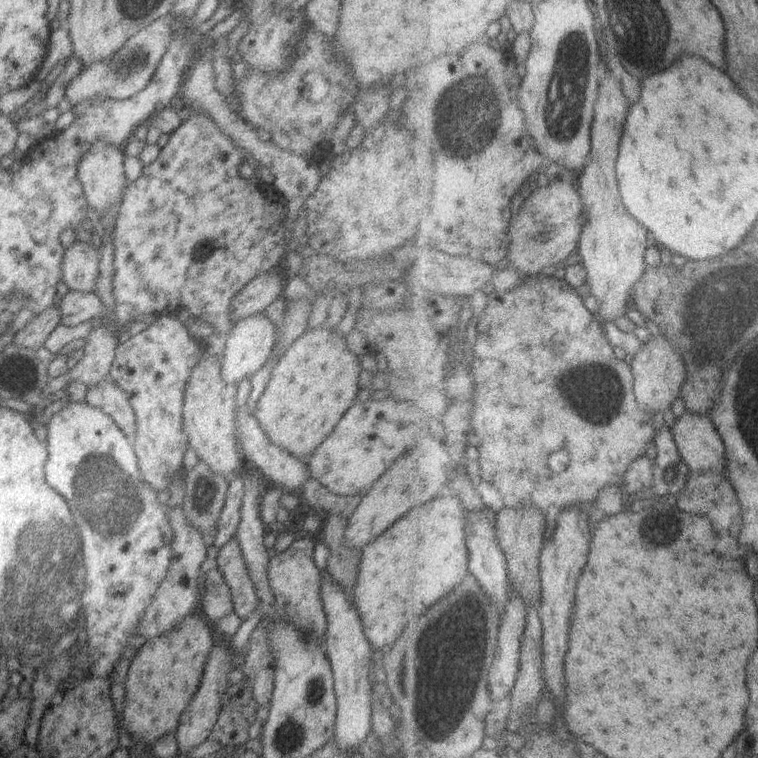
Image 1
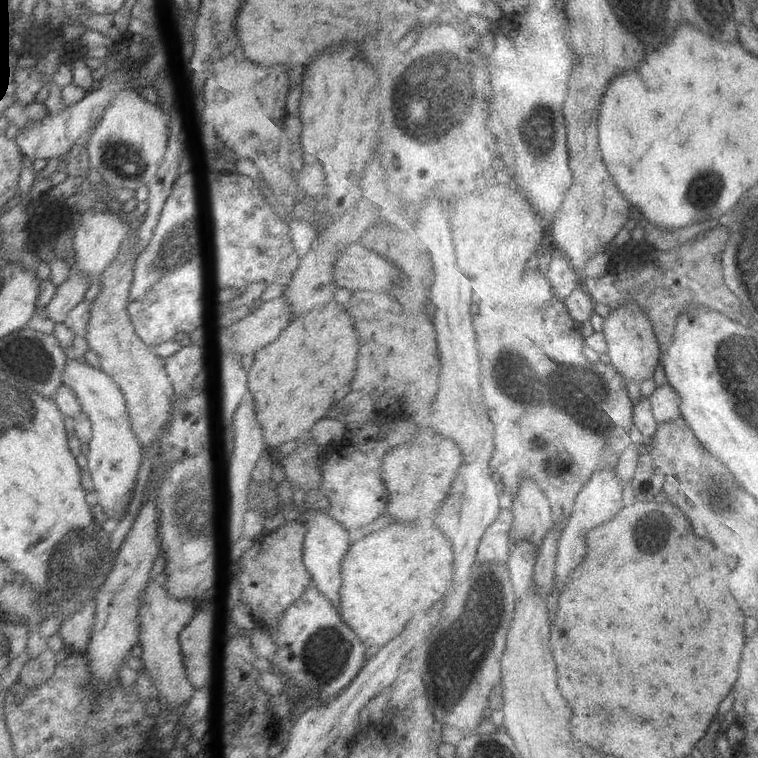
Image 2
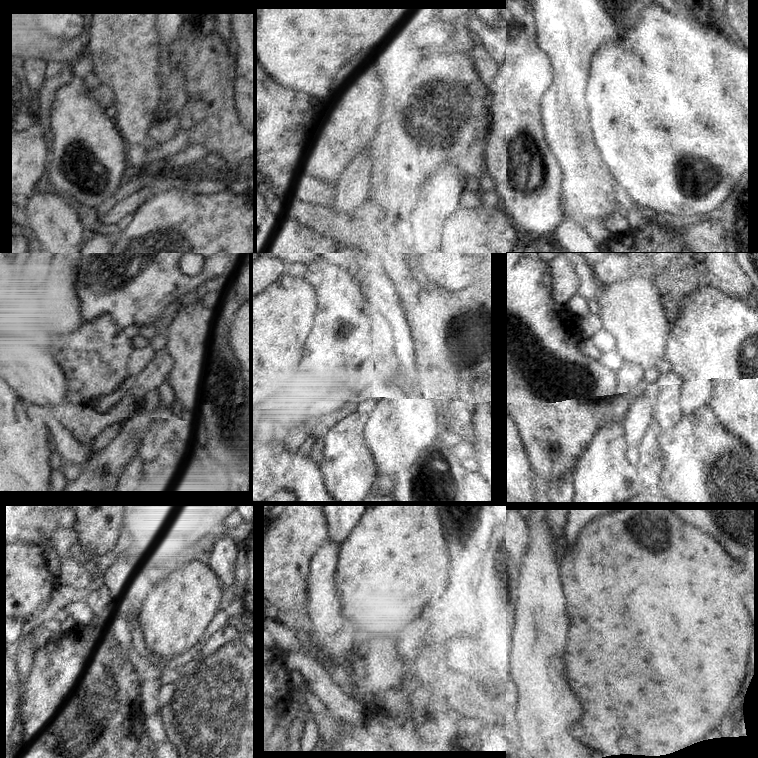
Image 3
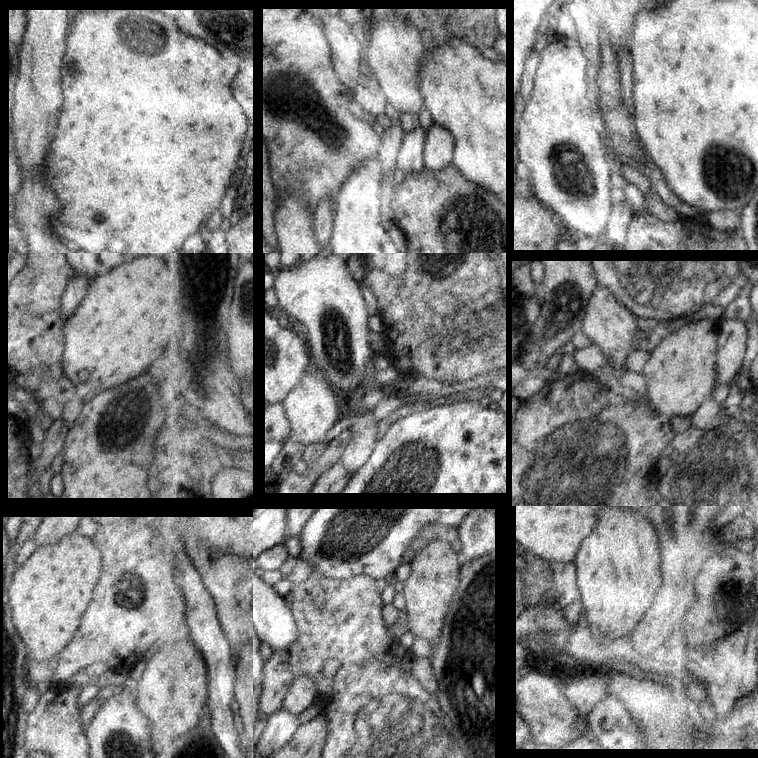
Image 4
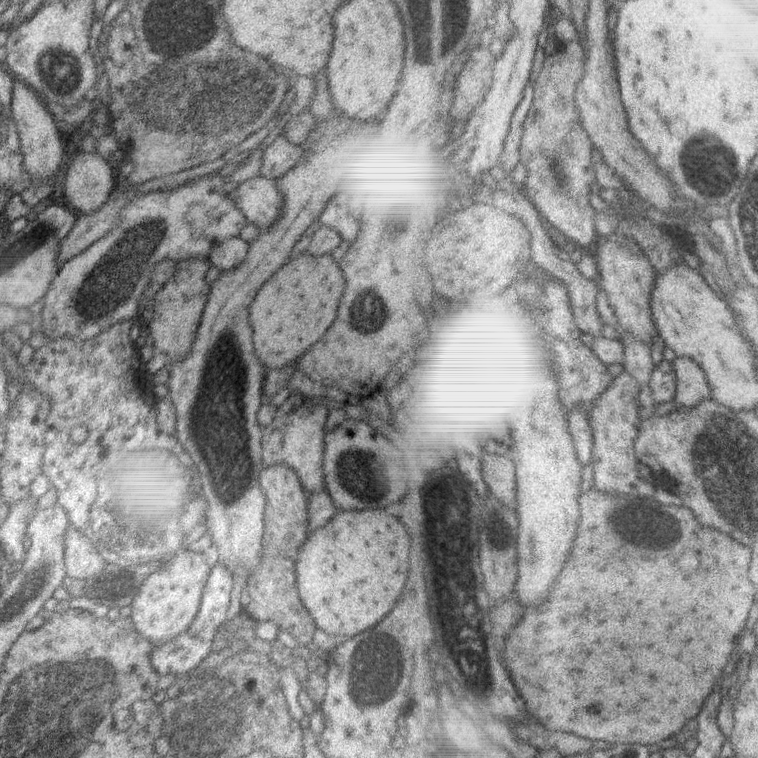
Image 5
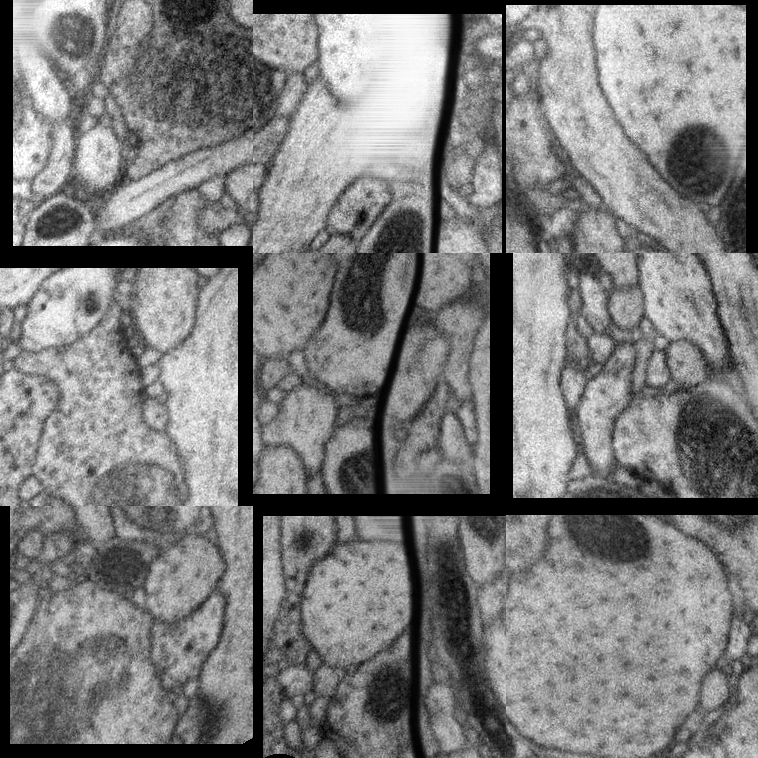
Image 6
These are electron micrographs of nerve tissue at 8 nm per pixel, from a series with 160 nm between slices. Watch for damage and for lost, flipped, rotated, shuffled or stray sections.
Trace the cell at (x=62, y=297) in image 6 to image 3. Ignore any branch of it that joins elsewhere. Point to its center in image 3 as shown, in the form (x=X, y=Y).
(x=128, y=275)

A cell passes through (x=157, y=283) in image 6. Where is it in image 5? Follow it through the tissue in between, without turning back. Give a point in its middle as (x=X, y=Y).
(x=179, y=304)

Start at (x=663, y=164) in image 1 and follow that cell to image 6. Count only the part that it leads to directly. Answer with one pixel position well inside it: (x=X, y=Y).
(x=694, y=77)

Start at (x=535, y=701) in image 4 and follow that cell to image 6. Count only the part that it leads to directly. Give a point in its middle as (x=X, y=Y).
(x=252, y=186)

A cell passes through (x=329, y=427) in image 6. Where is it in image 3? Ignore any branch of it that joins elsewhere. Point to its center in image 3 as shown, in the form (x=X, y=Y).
(x=271, y=462)

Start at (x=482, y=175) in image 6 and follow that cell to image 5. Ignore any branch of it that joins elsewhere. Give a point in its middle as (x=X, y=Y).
(x=512, y=159)

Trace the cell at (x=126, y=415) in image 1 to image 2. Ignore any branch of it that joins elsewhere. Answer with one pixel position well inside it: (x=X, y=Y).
(x=130, y=364)

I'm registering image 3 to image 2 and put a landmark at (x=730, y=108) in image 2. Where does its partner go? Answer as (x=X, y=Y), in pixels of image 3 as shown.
(x=710, y=106)

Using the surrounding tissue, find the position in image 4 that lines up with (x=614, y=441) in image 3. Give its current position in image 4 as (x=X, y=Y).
(x=363, y=207)

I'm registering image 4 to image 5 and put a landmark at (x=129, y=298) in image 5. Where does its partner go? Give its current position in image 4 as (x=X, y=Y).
(x=371, y=549)

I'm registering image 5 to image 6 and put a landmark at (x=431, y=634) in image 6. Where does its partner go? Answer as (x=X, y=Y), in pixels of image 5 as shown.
(x=438, y=617)

